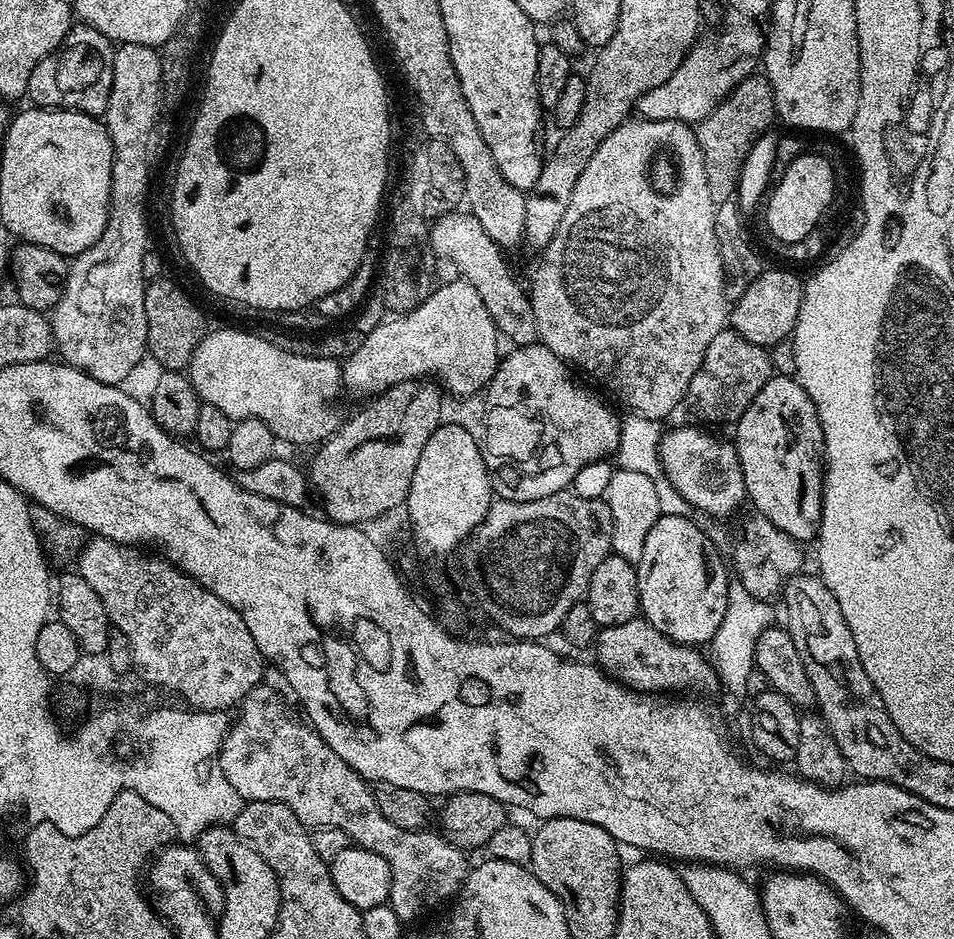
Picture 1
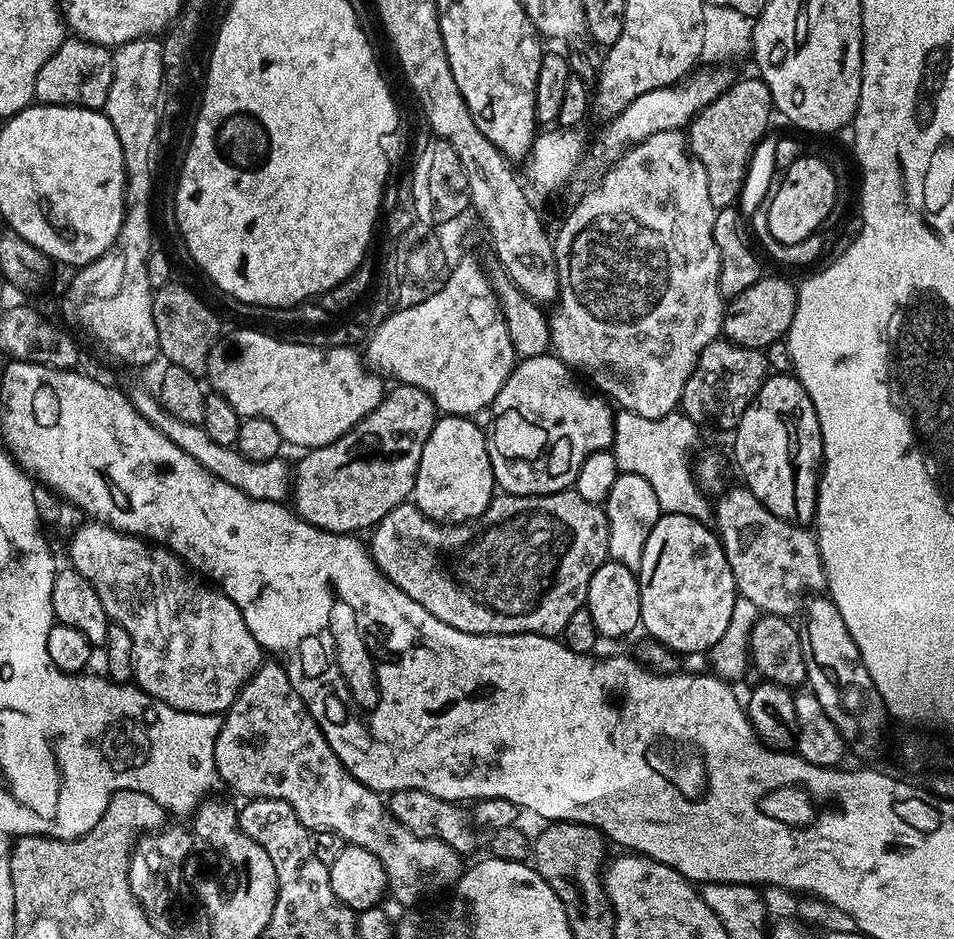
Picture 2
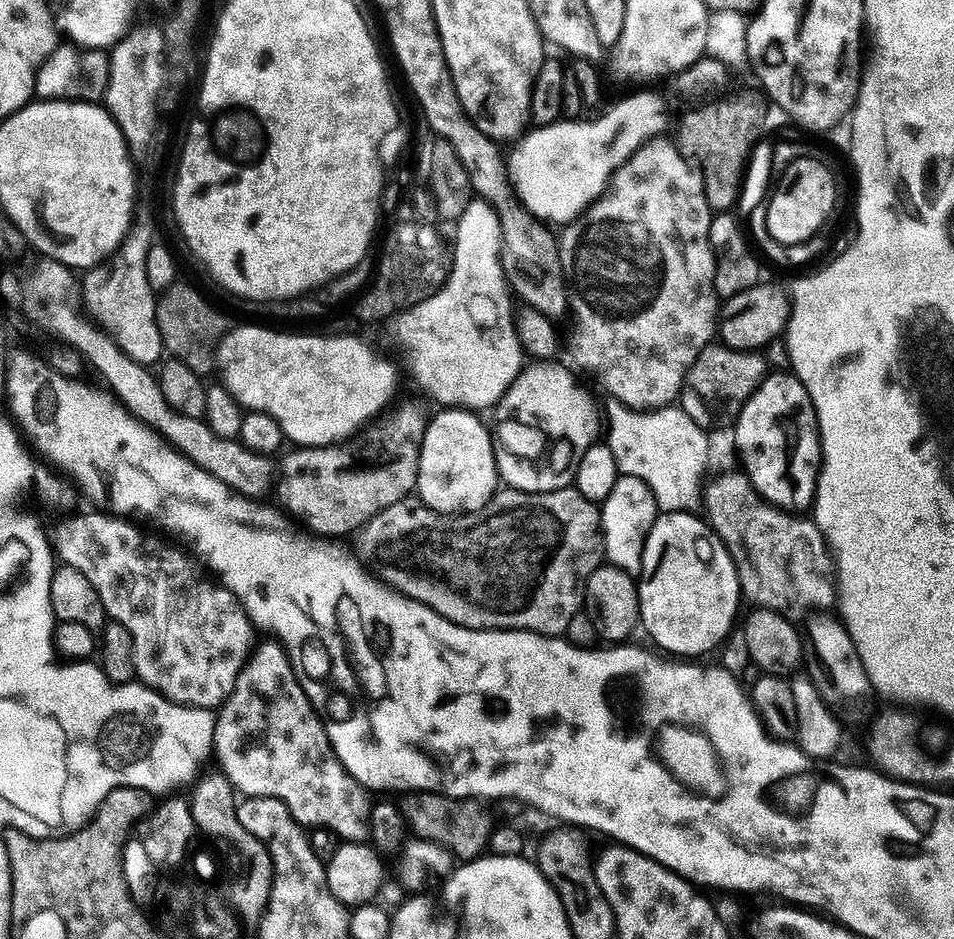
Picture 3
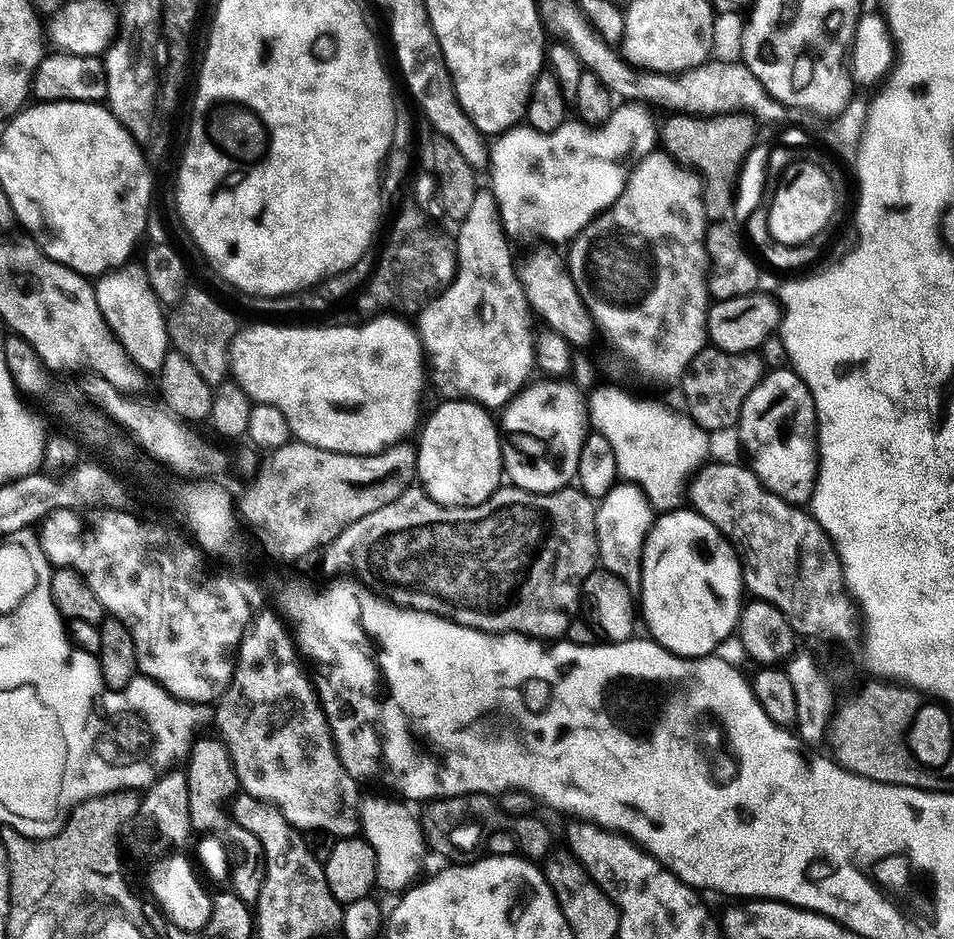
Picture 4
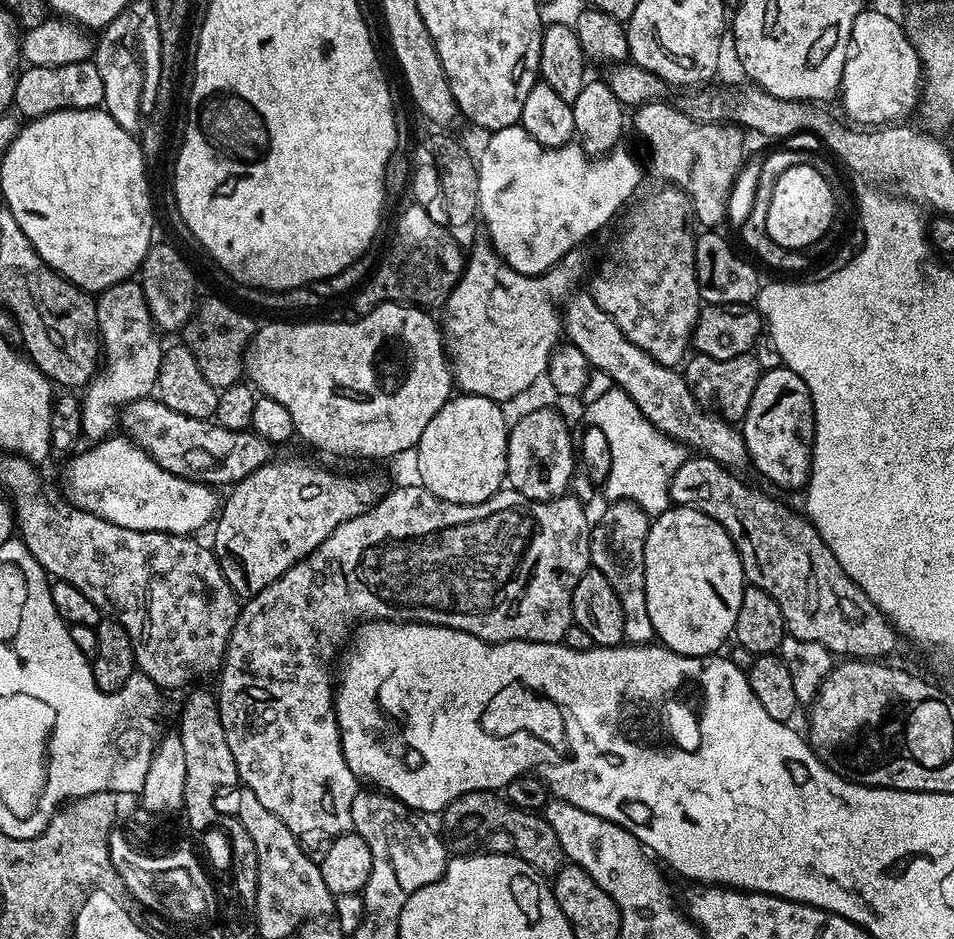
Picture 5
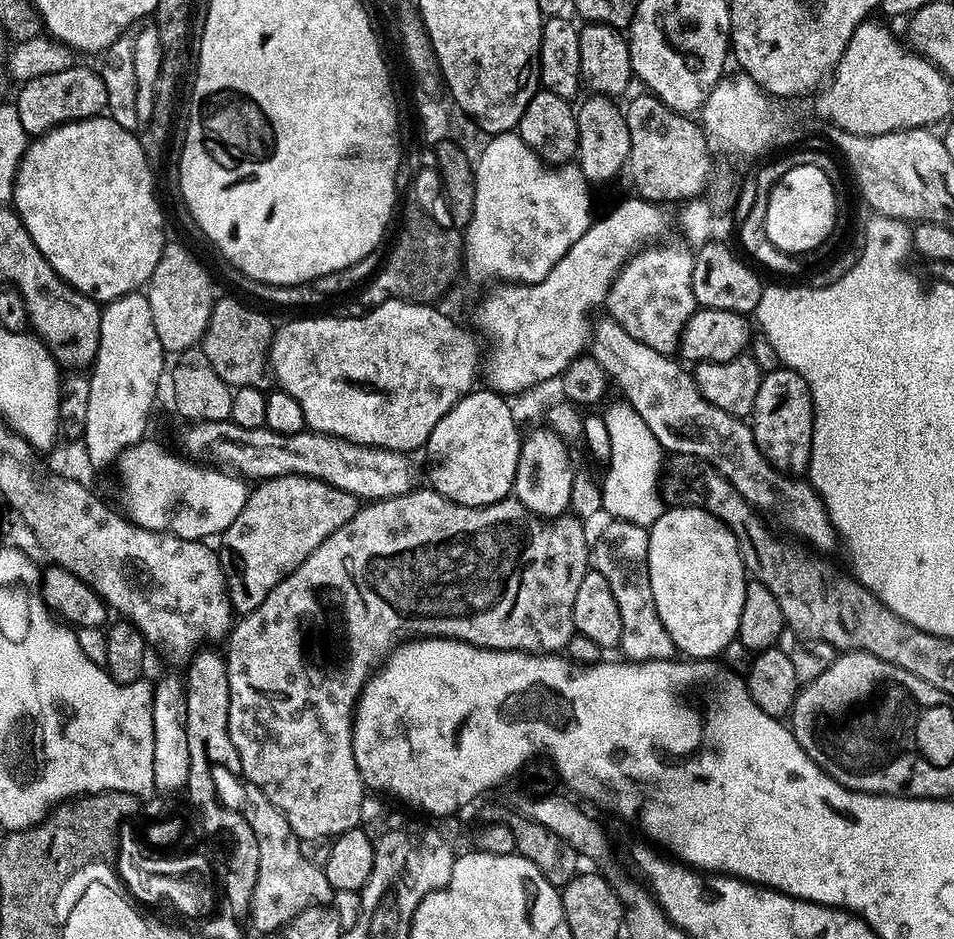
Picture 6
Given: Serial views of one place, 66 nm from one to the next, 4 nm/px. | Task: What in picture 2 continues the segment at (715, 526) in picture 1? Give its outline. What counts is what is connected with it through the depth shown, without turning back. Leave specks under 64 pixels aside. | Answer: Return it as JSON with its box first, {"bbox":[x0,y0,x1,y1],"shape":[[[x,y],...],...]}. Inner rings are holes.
{"bbox":[610,410,715,527],"shape":[[[622,410],[615,415],[613,424],[615,434],[610,441],[610,450],[615,454],[621,472],[638,474],[650,482],[663,513],[682,513],[711,527],[715,523],[715,509],[702,496],[703,491],[692,473],[691,458],[689,460],[690,450],[698,440],[699,427],[682,412],[648,419]]]}

